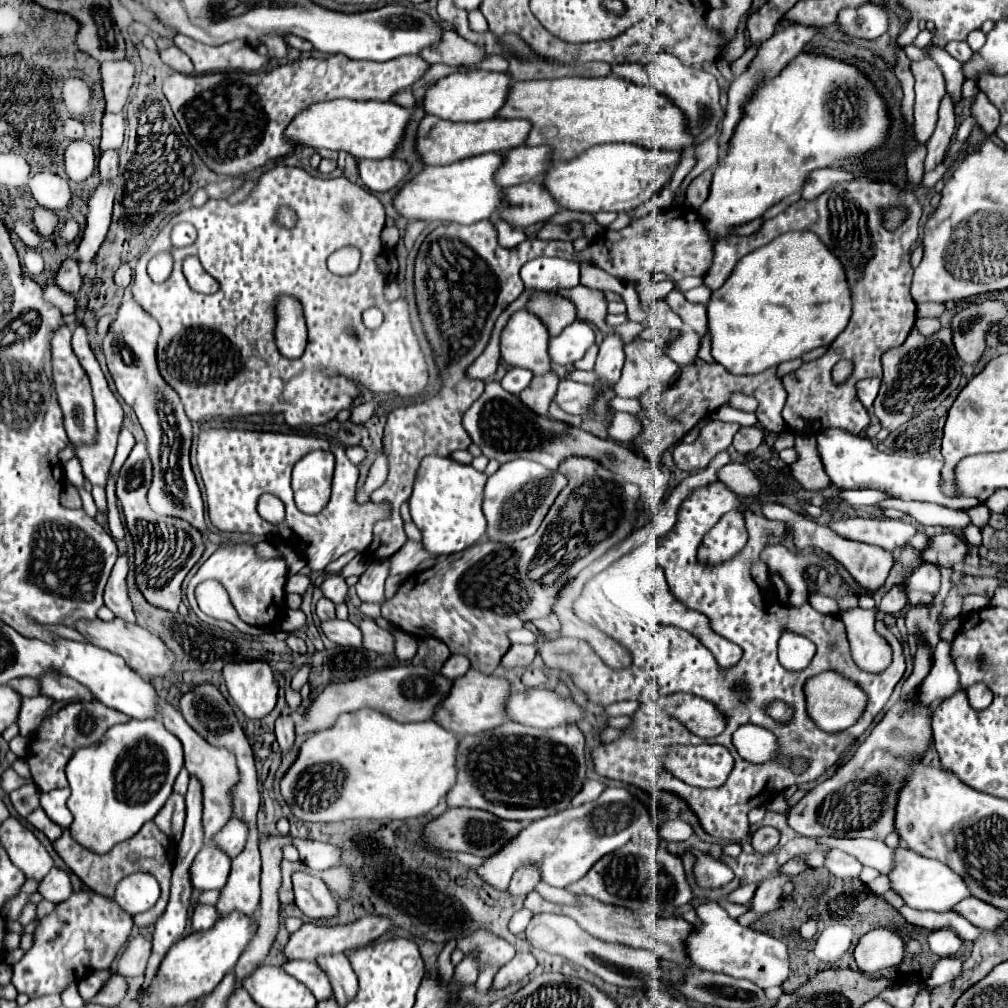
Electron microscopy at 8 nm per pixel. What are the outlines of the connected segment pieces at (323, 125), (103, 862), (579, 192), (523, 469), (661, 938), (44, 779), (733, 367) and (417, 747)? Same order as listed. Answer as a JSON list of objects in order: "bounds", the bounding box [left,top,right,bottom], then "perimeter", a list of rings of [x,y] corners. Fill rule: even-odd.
[{"bounds":[287,99,411,159],"perimeter":[[[335,99],[323,105],[311,105],[291,125],[287,127],[287,137],[291,137],[297,145],[309,145],[313,149],[331,149],[331,151],[347,151],[357,159],[389,159],[399,149],[405,129],[411,121],[411,111],[393,103],[393,101],[351,101],[351,99]]]},{"bounds":[53,821,175,927],"perimeter":[[[149,821],[147,825],[143,825],[143,829],[139,829],[139,833],[135,837],[131,837],[129,841],[123,841],[119,845],[115,845],[115,849],[111,849],[105,855],[97,855],[91,853],[89,849],[85,849],[83,845],[79,845],[69,829],[63,831],[63,835],[53,843],[55,851],[59,853],[59,857],[67,863],[67,867],[95,893],[105,895],[105,897],[113,897],[115,895],[115,887],[117,883],[137,871],[143,873],[151,873],[159,885],[161,885],[161,897],[155,903],[155,907],[151,907],[147,913],[141,913],[139,917],[135,917],[135,923],[139,927],[149,927],[151,921],[155,921],[155,917],[159,917],[159,913],[163,913],[163,909],[167,907],[169,901],[169,885],[171,885],[171,869],[173,869],[173,861],[175,861],[175,841],[171,837],[167,837],[157,825],[155,821]]]},{"bounds":[543,143,681,213],"perimeter":[[[607,143],[591,147],[573,161],[557,163],[543,179],[543,185],[559,197],[565,209],[597,213],[597,211],[631,211],[653,199],[671,181],[681,161],[679,151],[655,151],[631,143]]]},{"bounds":[483,459,567,543],"perimeter":[[[513,459],[503,463],[485,485],[483,513],[487,517],[487,537],[497,543],[513,543],[531,537],[541,521],[545,519],[549,507],[557,495],[567,487],[567,479],[559,471],[549,471],[541,463],[529,459]]]},{"bounds":[525,893,695,965],"perimeter":[[[529,893],[525,899],[525,907],[533,913],[543,913],[543,911],[551,911],[551,913],[563,913],[573,917],[587,933],[603,939],[603,941],[611,941],[611,943],[621,943],[633,949],[647,949],[653,951],[657,957],[679,963],[679,965],[693,965],[693,961],[687,955],[687,937],[695,931],[695,927],[691,927],[691,923],[687,923],[681,917],[671,917],[671,919],[663,919],[659,915],[637,915],[629,909],[623,907],[615,907],[615,905],[605,905],[601,901],[589,899],[589,897],[581,897],[583,907],[581,909],[551,909],[553,905],[547,903],[545,899],[541,899],[541,895],[537,893]]]},{"bounds":[25,699,129,791],"perimeter":[[[95,699],[67,705],[59,713],[51,715],[47,721],[43,721],[37,735],[31,739],[29,751],[25,757],[39,791],[53,791],[53,789],[67,787],[65,765],[71,759],[71,755],[81,747],[97,743],[109,727],[113,727],[117,723],[127,723],[127,721],[129,719],[123,713],[119,713],[115,709],[107,709],[105,705],[99,705],[99,701],[95,701]]]},{"bounds":[707,231,851,375],"perimeter":[[[809,231],[785,233],[765,247],[751,251],[735,265],[731,277],[713,291],[707,303],[711,355],[733,375],[759,375],[785,361],[797,359],[815,347],[829,347],[847,327],[851,317],[851,295],[847,279],[835,255]]]},{"bounds":[281,709,459,821],"perimeter":[[[375,709],[343,713],[327,731],[311,735],[299,751],[297,761],[281,779],[281,795],[301,821],[343,819],[413,819],[427,815],[457,783],[459,737],[435,721],[399,723]]]}]

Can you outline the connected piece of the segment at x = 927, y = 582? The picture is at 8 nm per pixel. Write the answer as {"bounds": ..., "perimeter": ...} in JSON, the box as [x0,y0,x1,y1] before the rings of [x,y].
{"bounds":[910,563,940,595],"perimeter":[[[923,563],[910,576],[910,588],[922,588],[932,595],[936,595],[938,586],[940,586],[939,567],[933,563]]]}

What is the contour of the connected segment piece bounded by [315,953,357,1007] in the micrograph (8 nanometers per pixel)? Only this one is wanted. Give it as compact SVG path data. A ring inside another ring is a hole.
M345 953L319 955L315 959L315 963L327 973L333 993L335 993L339 1005L343 1007L355 995L355 989L357 989L357 977L347 961L347 955Z

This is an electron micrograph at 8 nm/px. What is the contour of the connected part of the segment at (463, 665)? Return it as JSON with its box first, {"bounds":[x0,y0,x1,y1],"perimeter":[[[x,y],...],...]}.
{"bounds":[441,655,471,679],"perimeter":[[[451,655],[451,657],[443,663],[441,673],[443,673],[445,677],[459,679],[459,677],[463,677],[463,675],[467,673],[469,667],[471,667],[471,663],[469,663],[469,659],[467,659],[465,655]]]}

